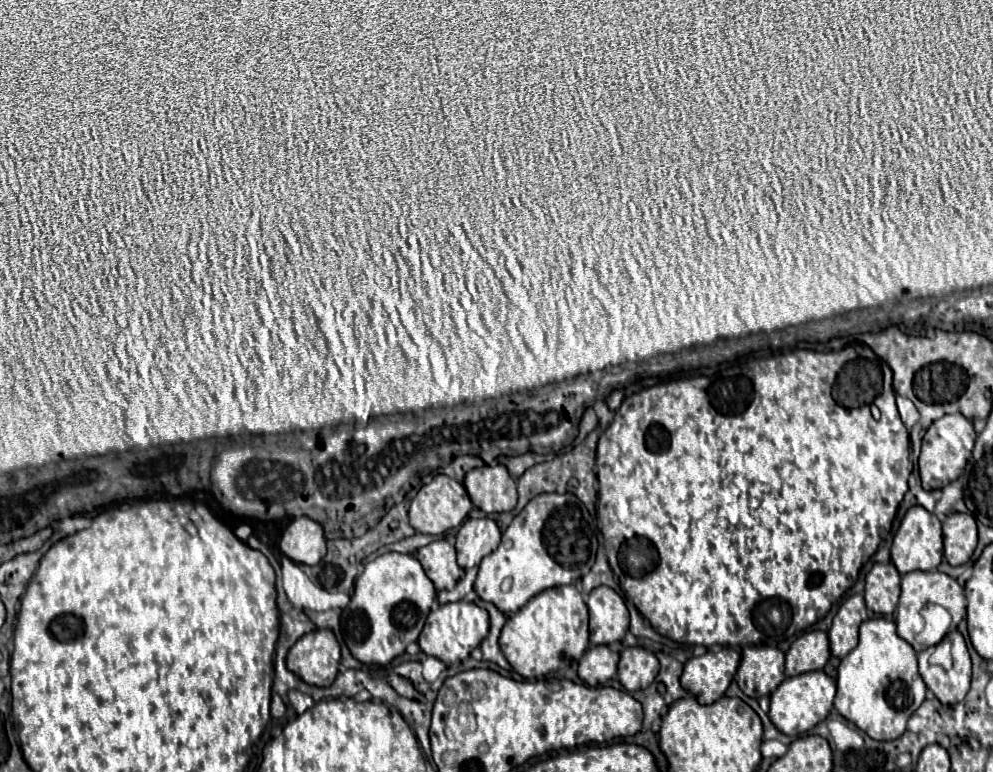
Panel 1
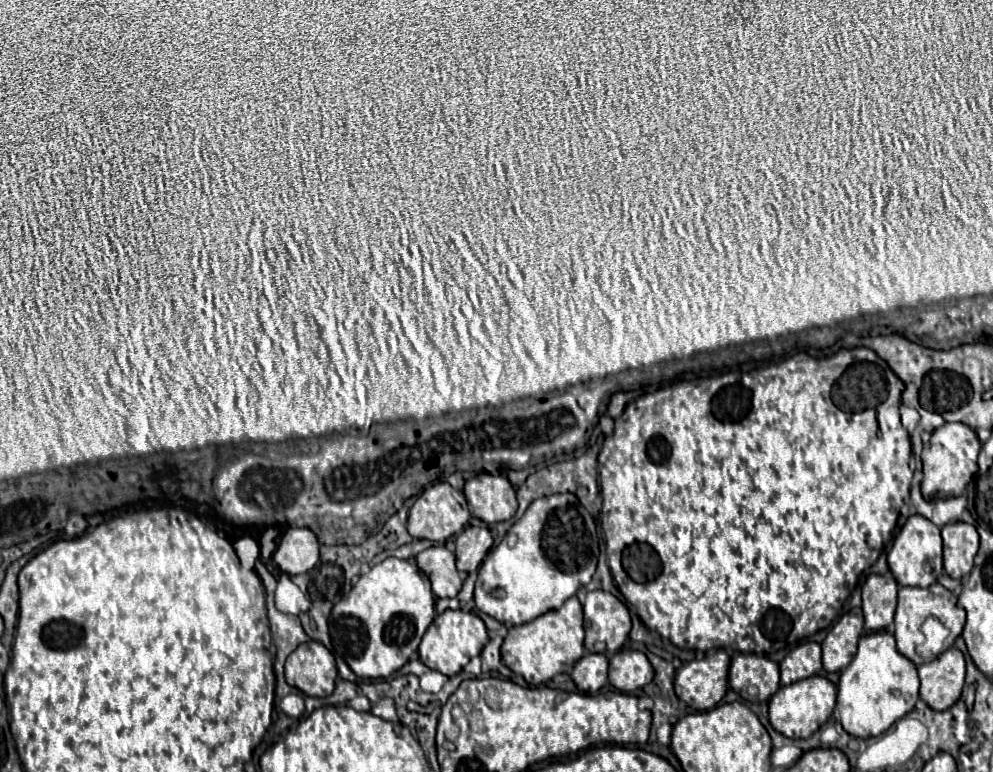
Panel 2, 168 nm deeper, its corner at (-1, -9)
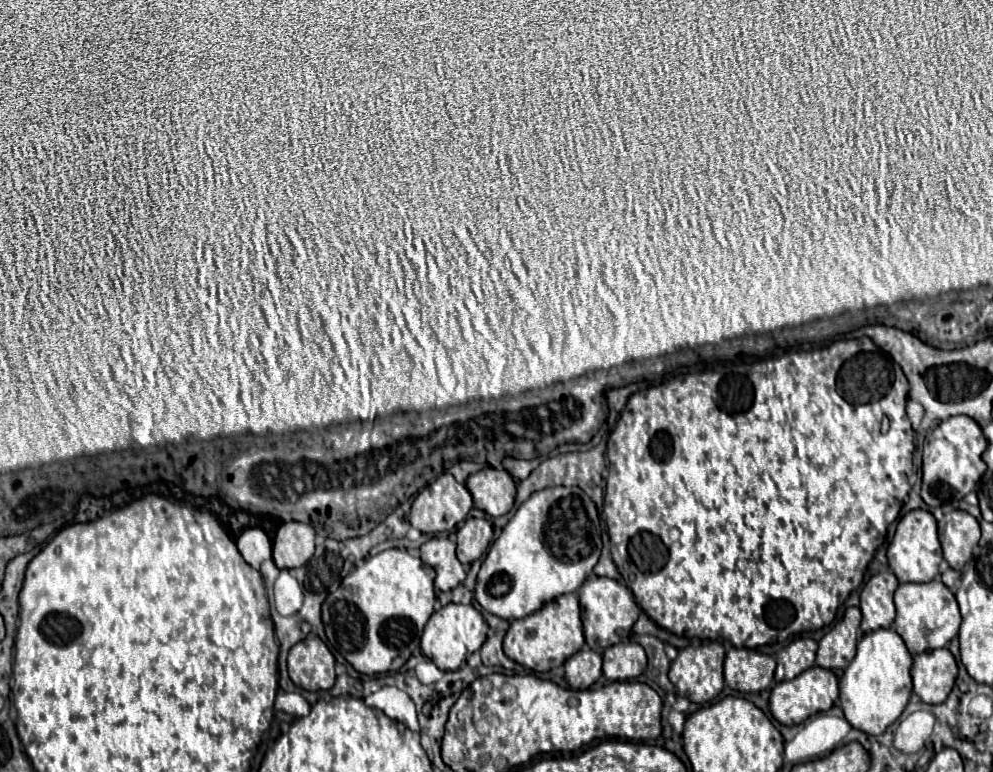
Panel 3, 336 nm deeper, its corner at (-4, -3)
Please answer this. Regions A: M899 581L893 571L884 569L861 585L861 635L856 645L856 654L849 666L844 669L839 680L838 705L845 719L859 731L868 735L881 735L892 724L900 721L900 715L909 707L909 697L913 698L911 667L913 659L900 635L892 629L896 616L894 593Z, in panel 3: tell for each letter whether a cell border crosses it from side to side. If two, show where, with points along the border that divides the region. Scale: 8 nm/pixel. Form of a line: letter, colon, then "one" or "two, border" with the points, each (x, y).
A: two, border (891, 628), (881, 627), (861, 634)

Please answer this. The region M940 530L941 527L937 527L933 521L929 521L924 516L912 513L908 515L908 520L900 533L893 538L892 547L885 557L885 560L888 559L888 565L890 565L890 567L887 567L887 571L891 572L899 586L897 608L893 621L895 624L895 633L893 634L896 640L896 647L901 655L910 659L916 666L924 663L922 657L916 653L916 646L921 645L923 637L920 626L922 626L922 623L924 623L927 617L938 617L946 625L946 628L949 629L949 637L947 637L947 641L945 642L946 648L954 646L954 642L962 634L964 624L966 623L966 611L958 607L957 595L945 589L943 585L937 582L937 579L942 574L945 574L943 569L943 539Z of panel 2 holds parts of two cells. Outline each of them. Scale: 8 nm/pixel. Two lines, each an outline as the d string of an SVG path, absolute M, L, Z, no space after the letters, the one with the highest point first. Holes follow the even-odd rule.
M908 515L908 520L900 533L893 538L892 547L889 549L885 560L888 559L887 571L891 572L898 586L910 586L927 588L937 582L937 579L945 574L943 569L943 539L941 527L937 527L933 521L918 515Z
M938 582L927 588L899 586L897 608L893 621L895 633L893 634L898 652L907 657L907 659L910 659L916 666L924 663L922 657L916 653L916 646L921 645L923 639L920 626L922 626L927 617L931 616L938 617L950 631L949 637L947 637L947 641L945 642L945 647L950 648L950 646L954 646L954 642L962 634L964 624L966 623L966 611L958 607L957 595L945 589Z

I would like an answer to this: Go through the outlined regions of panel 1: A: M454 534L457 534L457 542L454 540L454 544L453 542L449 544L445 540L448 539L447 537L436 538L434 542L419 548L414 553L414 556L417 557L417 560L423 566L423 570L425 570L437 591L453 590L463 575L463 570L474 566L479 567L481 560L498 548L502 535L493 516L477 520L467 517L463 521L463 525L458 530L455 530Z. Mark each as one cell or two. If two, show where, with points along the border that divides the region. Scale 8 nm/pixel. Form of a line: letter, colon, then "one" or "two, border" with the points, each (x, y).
A: two, border (454, 543), (456, 561), (463, 569)

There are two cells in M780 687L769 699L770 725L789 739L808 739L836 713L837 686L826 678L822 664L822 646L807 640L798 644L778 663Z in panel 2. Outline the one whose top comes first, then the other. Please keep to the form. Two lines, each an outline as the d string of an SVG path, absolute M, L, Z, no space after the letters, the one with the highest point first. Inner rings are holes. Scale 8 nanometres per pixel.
M807 640L798 644L784 660L778 663L780 669L780 686L792 685L796 681L808 679L813 675L824 673L822 664L822 646Z
M825 674L813 675L808 679L796 681L792 685L780 686L769 699L770 725L781 735L789 739L808 739L836 713L837 686L832 684Z

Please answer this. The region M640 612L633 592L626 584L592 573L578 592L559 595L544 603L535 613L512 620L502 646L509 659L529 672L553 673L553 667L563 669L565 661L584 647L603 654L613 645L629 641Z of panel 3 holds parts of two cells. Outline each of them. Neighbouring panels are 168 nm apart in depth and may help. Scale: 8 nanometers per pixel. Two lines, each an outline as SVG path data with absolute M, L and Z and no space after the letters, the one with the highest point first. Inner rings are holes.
M592 573L578 589L578 597L585 647L593 649L595 653L603 654L613 645L631 639L634 623L637 622L641 610L635 602L633 592L621 580Z
M573 592L544 603L531 615L512 620L502 644L505 655L531 673L553 673L553 667L563 669L565 661L585 647L580 615L578 592Z

